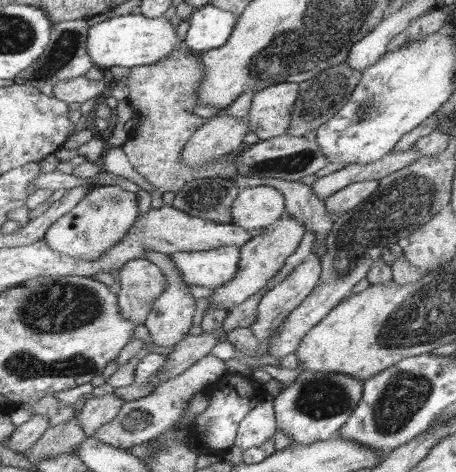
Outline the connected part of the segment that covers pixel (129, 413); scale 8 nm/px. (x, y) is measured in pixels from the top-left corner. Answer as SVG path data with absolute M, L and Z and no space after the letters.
M211 353L178 376L161 382L148 396L144 395L136 400L124 401L117 418L99 427L94 437L106 444L113 445L114 448L121 449L129 449L136 444L144 444L144 442L155 439L179 422L189 400L197 392L229 372L224 361Z

